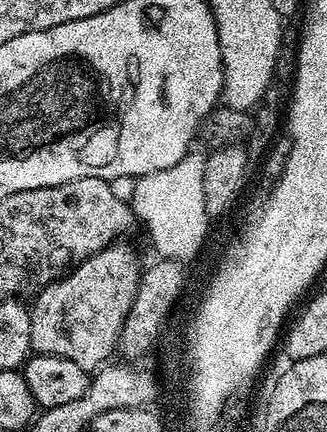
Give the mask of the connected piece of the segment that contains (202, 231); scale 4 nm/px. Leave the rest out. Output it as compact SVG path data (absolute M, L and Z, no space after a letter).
M188 153L173 168L144 174L135 179L130 207L140 223L147 225L147 232L160 259L187 264L199 254L207 238L209 215L205 208L205 158L201 153Z

